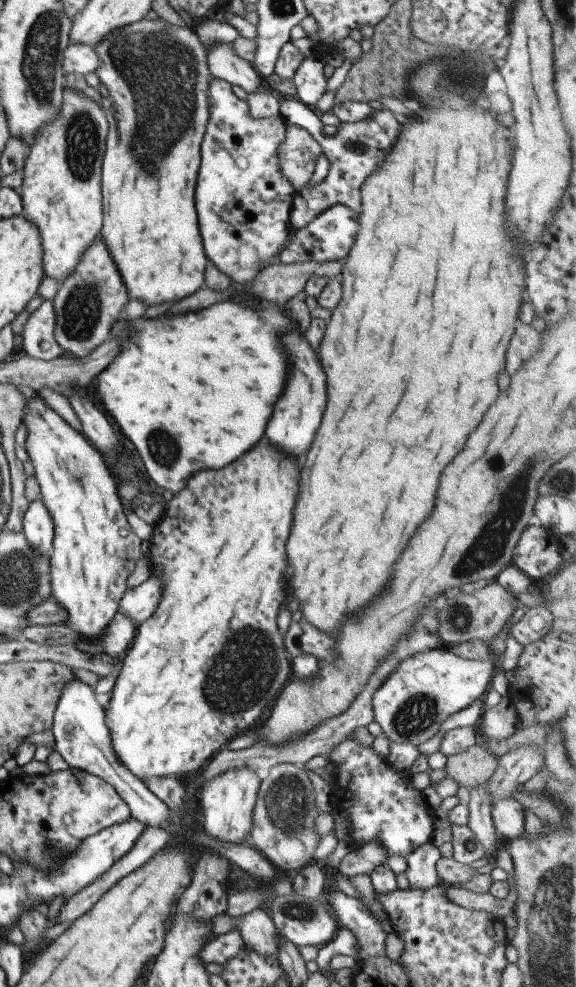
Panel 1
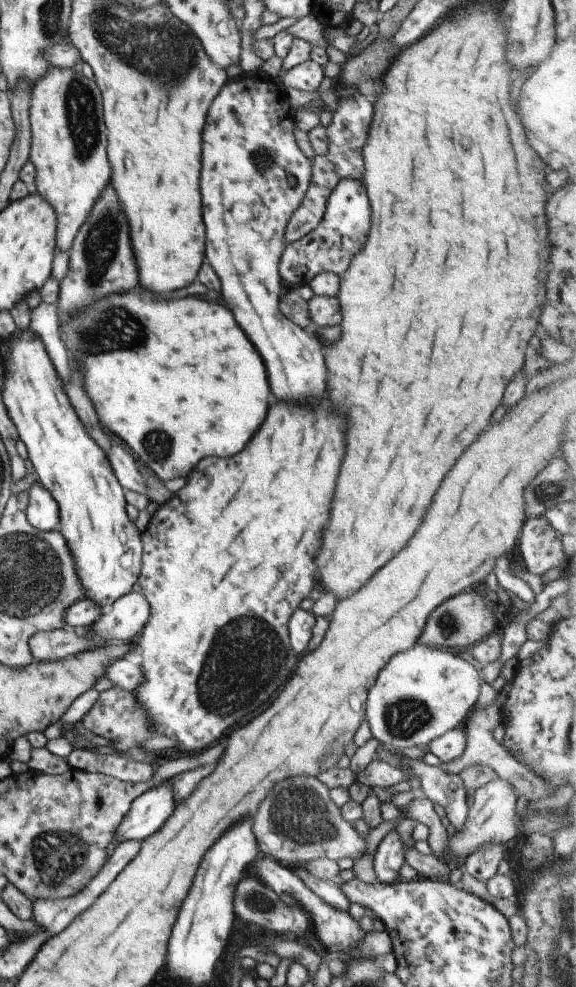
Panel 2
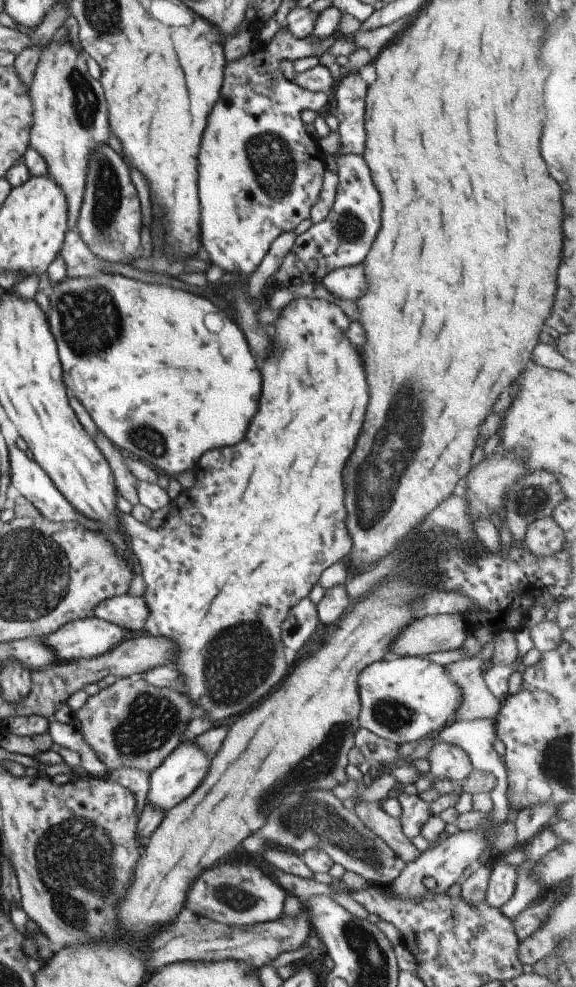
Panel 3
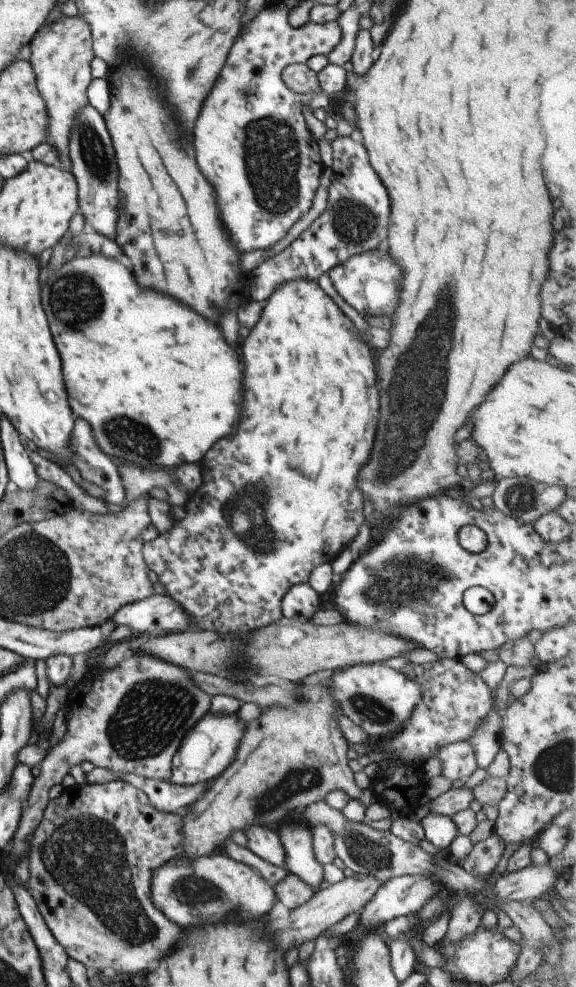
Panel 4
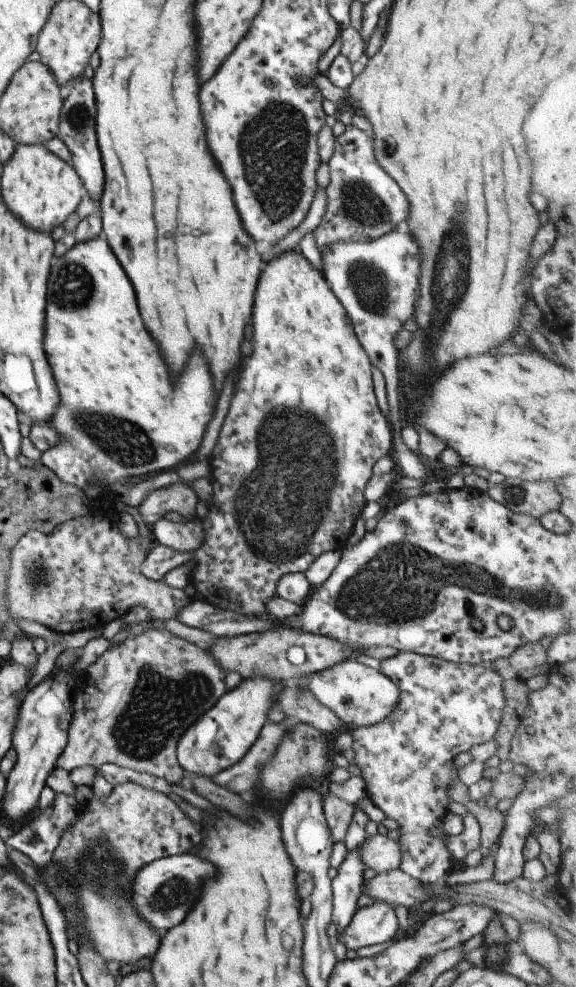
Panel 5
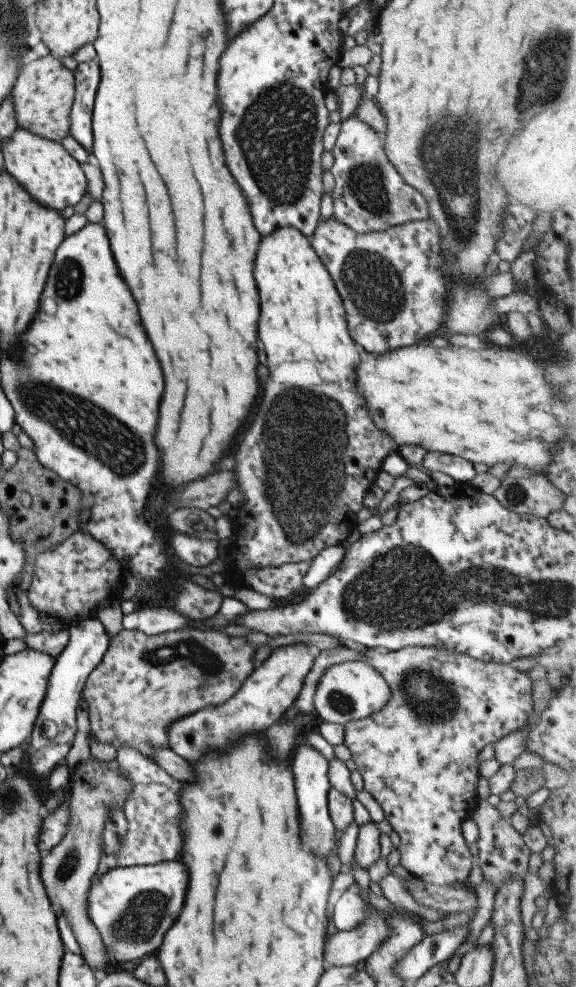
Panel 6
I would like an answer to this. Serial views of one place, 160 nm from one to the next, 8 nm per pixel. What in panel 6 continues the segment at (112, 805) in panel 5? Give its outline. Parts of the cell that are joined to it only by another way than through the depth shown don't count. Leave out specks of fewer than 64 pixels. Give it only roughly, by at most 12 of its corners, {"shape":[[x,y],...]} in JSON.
{"shape":[[135,784],[121,811],[112,868],[179,858],[181,804],[167,786]]}

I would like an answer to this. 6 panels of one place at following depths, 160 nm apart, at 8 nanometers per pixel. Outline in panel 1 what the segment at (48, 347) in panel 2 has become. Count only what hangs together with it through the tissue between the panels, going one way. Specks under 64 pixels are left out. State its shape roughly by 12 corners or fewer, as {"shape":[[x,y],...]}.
{"shape":[[52,300],[26,321],[22,350],[48,361],[63,354],[54,337]]}

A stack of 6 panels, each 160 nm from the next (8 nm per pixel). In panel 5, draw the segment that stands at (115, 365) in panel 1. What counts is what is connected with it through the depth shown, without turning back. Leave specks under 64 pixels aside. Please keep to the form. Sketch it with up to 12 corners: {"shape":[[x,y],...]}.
{"shape":[[103,238],[53,256],[43,350],[79,489],[147,478],[213,412],[195,356],[171,386]]}

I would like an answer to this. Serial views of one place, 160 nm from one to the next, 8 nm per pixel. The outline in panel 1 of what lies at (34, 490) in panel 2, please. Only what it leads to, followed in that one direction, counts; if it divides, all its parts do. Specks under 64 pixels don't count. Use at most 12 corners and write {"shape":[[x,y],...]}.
{"shape":[[40,499],[28,502],[22,533],[34,551],[49,555],[53,523]]}

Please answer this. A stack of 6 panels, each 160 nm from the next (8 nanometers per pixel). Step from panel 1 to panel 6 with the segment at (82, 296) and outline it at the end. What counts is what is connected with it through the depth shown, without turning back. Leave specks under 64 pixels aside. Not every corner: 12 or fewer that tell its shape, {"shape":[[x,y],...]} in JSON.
{"shape":[[97,62],[77,63],[67,134],[91,152]]}

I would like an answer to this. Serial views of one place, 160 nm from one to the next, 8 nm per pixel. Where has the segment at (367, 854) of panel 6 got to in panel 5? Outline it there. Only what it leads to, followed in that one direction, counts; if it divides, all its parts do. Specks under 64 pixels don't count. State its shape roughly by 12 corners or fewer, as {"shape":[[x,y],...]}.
{"shape":[[359,850],[334,871],[329,938],[336,962],[345,957],[339,934],[357,909],[363,882]]}

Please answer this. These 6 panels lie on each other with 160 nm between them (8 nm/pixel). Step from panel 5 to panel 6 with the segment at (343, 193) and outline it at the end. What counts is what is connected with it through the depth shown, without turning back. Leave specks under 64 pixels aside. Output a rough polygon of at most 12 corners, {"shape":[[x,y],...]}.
{"shape":[[355,116],[331,154],[331,218],[355,234],[429,218]]}

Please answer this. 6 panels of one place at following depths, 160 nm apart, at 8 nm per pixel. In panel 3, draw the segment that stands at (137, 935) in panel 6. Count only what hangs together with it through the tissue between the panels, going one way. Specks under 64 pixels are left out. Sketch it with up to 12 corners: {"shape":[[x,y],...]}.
{"shape":[[255,866],[203,870],[183,908],[229,926],[283,915],[285,890]]}

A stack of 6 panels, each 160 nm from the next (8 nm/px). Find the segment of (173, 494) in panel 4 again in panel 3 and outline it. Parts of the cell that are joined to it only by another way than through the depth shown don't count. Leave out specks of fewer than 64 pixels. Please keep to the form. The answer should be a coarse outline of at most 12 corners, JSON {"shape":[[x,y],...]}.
{"shape":[[101,433],[93,440],[111,468],[117,494],[138,503],[138,480]]}

